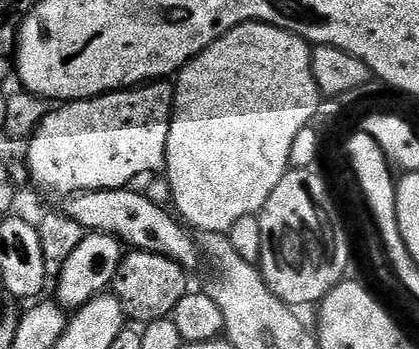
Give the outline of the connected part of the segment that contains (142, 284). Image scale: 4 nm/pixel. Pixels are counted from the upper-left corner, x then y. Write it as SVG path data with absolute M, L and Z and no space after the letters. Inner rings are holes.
M129 250L124 253L119 270L111 285L112 295L121 303L126 317L138 325L144 326L153 320L164 320L172 317L175 306L179 306L179 298L190 291L188 284L190 273L180 268L171 258Z

